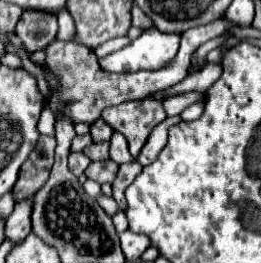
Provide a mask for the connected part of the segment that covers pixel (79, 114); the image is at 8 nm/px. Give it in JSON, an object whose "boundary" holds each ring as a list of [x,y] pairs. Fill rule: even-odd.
{"boundary":[[[218,18],[218,20],[210,22],[210,24],[186,30],[186,32],[182,32],[182,44],[180,44],[180,50],[178,50],[176,58],[172,60],[172,64],[168,64],[166,68],[160,68],[156,72],[142,70],[142,72],[134,72],[134,74],[114,74],[114,72],[100,70],[100,62],[98,62],[96,54],[92,50],[88,50],[86,46],[76,44],[76,42],[54,40],[46,48],[46,64],[60,78],[60,86],[58,86],[58,92],[52,92],[50,106],[52,106],[54,114],[66,114],[74,122],[88,122],[88,124],[92,124],[96,118],[100,118],[102,110],[108,108],[108,106],[118,106],[120,102],[148,98],[150,94],[154,94],[158,90],[164,90],[168,86],[174,86],[180,80],[184,80],[188,76],[188,66],[190,66],[192,52],[200,44],[204,44],[204,42],[208,42],[212,38],[218,38],[228,28],[238,28],[238,26],[228,22],[226,18]]]}

